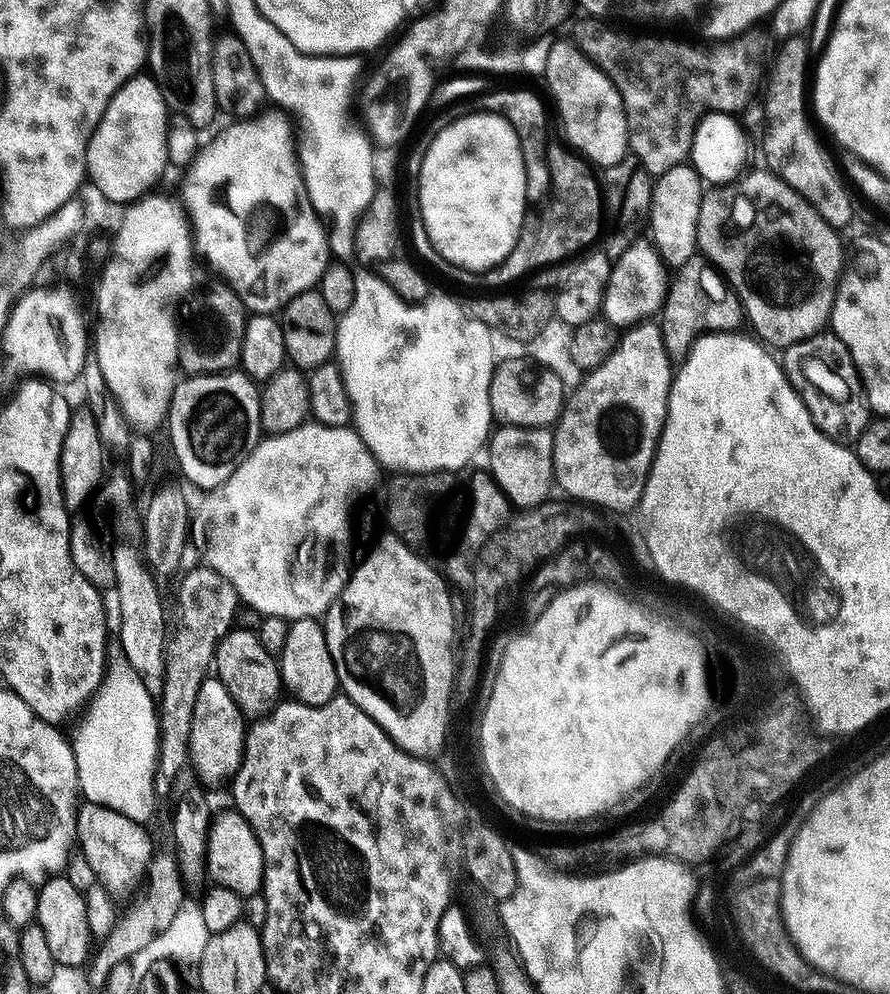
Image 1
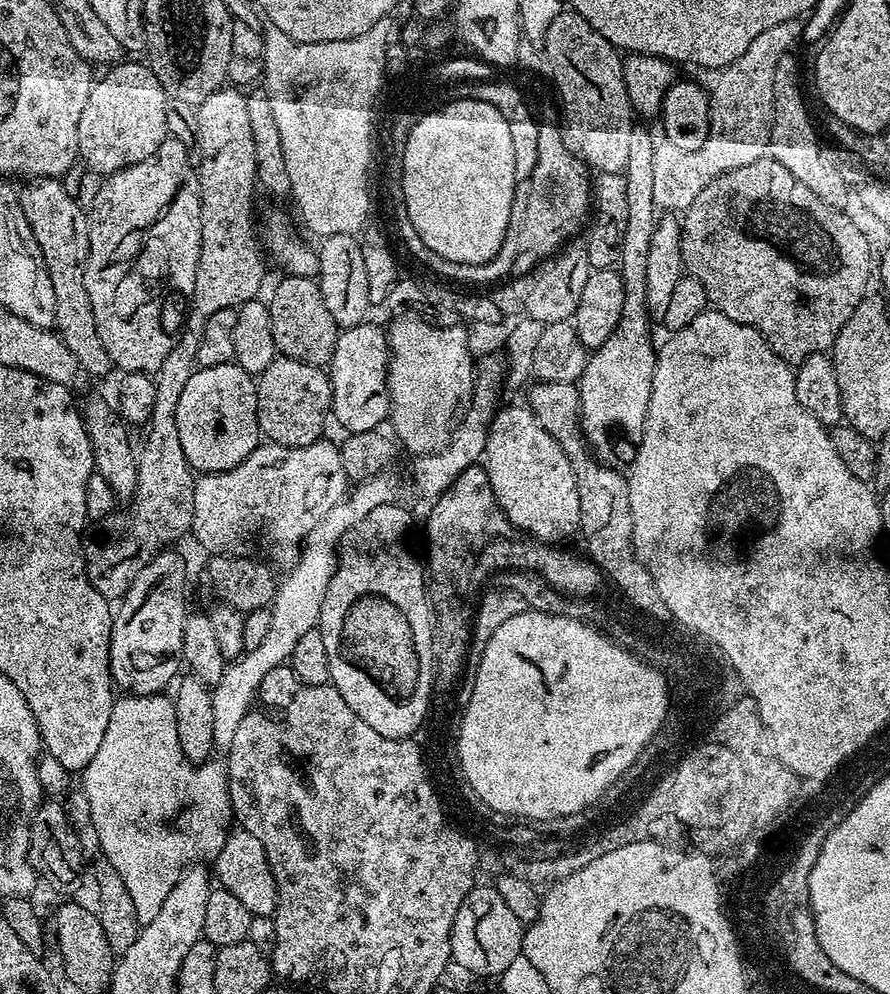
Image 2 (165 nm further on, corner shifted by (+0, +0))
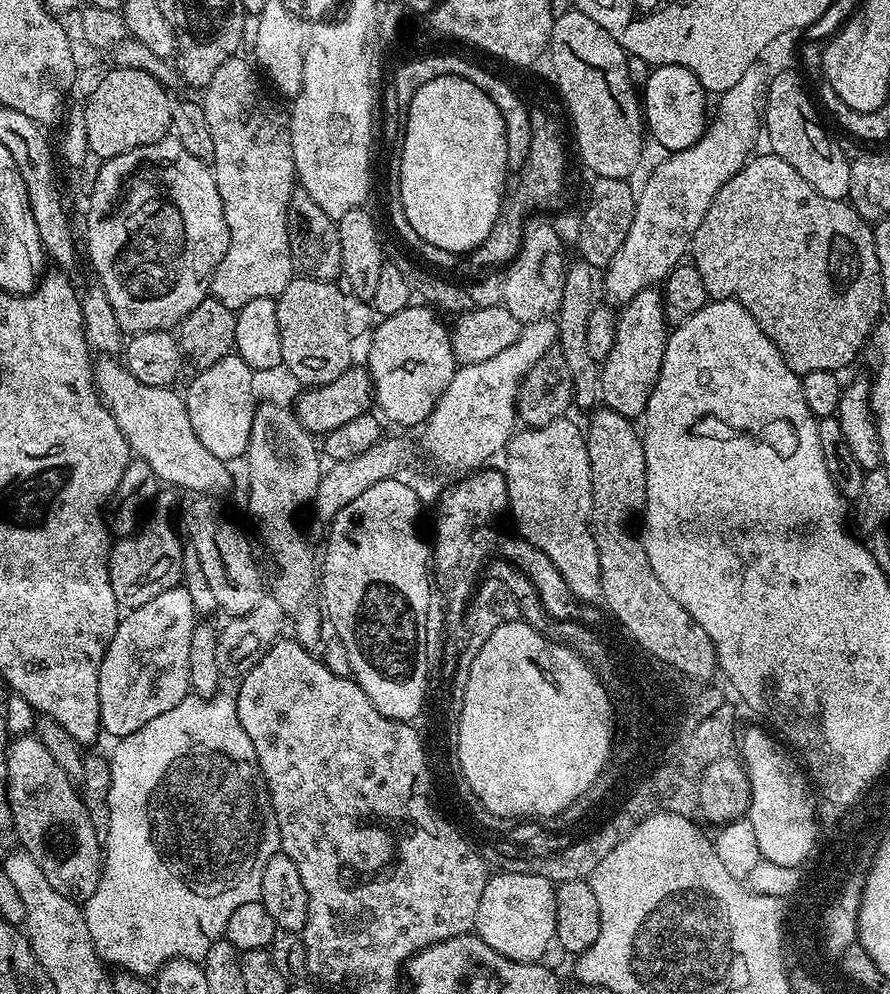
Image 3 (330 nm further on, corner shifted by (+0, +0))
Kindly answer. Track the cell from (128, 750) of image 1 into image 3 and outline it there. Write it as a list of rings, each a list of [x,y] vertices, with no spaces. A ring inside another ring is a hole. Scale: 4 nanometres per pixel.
[[[189,694],[170,710],[166,717],[168,723],[168,756],[164,753],[164,736],[151,724],[142,726],[134,734],[123,737],[120,744],[110,755],[112,781],[109,786],[110,824],[109,838],[102,852],[102,871],[98,890],[83,905],[86,926],[90,930],[90,938],[96,947],[100,959],[109,965],[117,964],[117,969],[130,972],[141,978],[151,977],[159,972],[160,966],[167,960],[183,958],[185,960],[203,961],[214,941],[221,939],[226,930],[226,922],[230,914],[246,902],[260,899],[262,886],[262,870],[266,870],[266,862],[281,851],[280,827],[272,809],[272,802],[267,787],[262,786],[259,763],[256,761],[254,746],[242,730],[242,722],[238,722],[238,710],[235,699],[231,695],[215,694],[207,698]]]

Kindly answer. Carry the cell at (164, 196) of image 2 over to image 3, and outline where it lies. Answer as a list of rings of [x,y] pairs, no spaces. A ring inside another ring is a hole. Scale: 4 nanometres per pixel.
[[[169,134],[150,146],[138,146],[126,154],[118,154],[114,158],[103,161],[98,170],[98,178],[90,189],[88,200],[88,258],[96,271],[95,278],[100,287],[104,288],[106,298],[113,307],[114,317],[125,333],[135,334],[146,331],[162,331],[175,329],[198,306],[198,302],[209,299],[212,287],[212,271],[222,262],[226,250],[230,246],[230,230],[226,226],[226,214],[222,210],[222,198],[218,194],[216,179],[211,167],[204,164],[194,154],[186,151],[186,146]]]

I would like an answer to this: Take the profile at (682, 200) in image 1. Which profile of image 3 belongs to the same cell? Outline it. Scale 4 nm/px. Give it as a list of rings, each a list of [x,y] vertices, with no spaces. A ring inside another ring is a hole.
[[[655,287],[642,289],[628,303],[619,309],[616,317],[616,333],[614,334],[614,346],[610,346],[610,354],[600,364],[600,391],[603,403],[613,408],[620,415],[629,418],[643,417],[650,394],[660,377],[662,370],[662,358],[666,354],[670,325],[664,317],[664,297]]]

